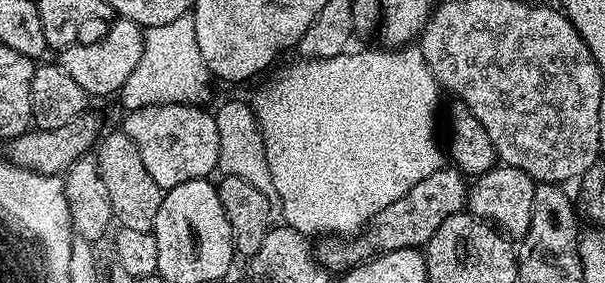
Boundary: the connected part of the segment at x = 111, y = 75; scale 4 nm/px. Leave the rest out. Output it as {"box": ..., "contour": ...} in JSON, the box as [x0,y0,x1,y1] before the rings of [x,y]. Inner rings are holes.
{"box":[58,19,144,98],"contour":[[[116,19],[108,26],[101,41],[85,45],[69,43],[65,49],[59,50],[58,63],[89,98],[108,97],[123,90],[126,79],[130,79],[134,67],[138,67],[138,59],[142,59],[143,46],[144,29],[133,21]]]}

